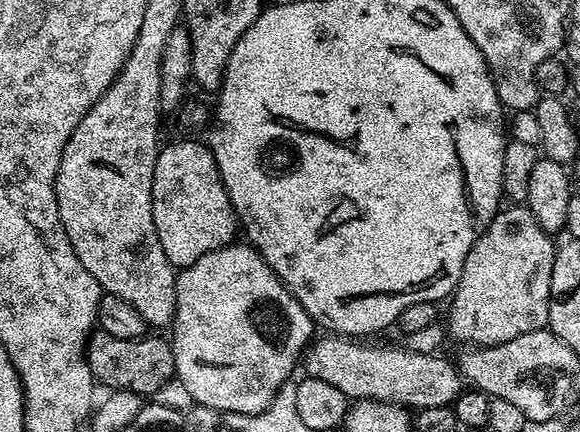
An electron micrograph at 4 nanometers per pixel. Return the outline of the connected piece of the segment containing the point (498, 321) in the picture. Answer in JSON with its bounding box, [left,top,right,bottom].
[446,205,558,347]

